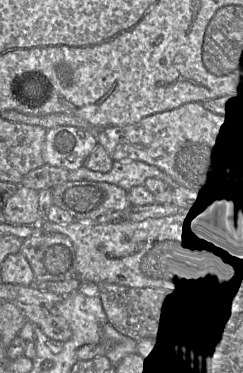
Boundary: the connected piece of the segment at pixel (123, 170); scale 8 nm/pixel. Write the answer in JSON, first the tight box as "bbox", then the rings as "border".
{"bbox":[68,160,177,192],"border":[[[135,160],[114,161],[109,172],[92,171],[84,166],[70,171],[68,181],[89,180],[108,182],[121,187],[127,192],[135,187],[144,185],[147,178],[157,178],[164,181],[171,188],[177,184],[169,175],[156,166]]]}

